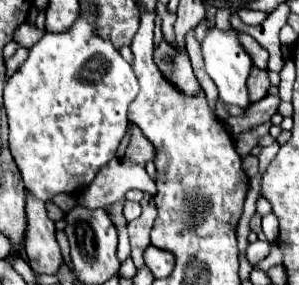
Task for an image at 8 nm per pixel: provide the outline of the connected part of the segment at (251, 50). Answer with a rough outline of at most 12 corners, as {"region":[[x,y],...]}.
{"region":[[239,33],[253,65],[267,69],[267,49],[251,35]]}

